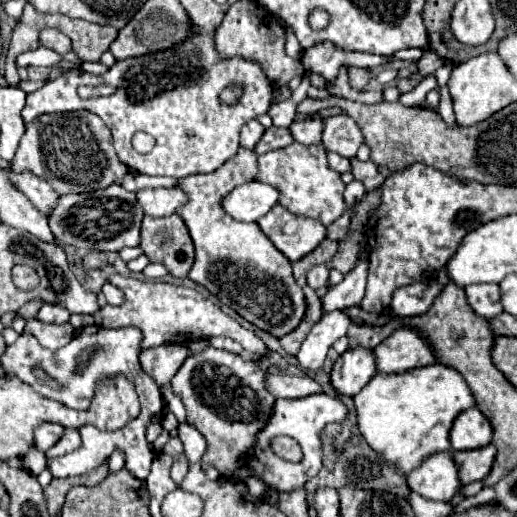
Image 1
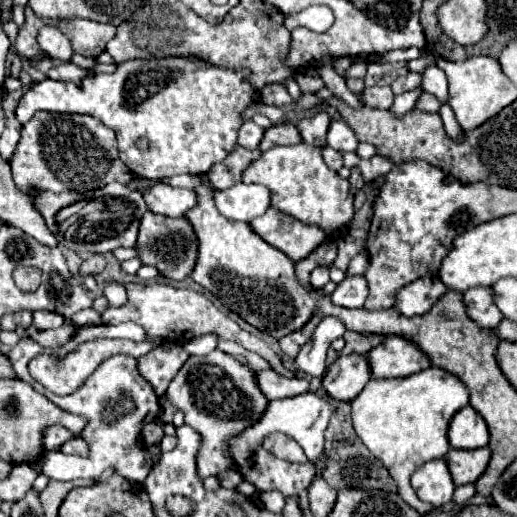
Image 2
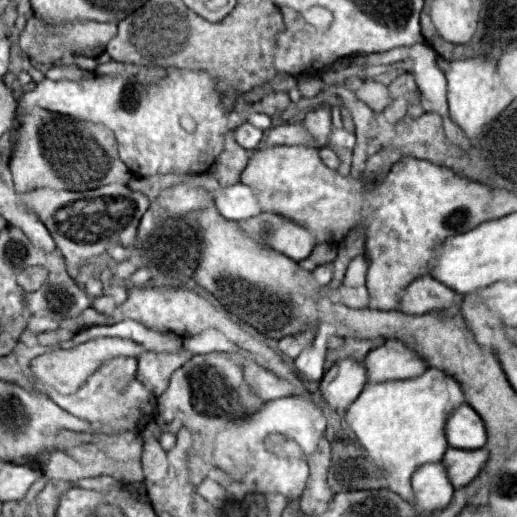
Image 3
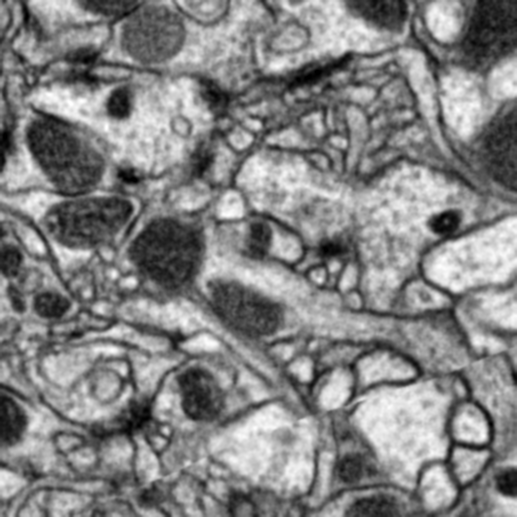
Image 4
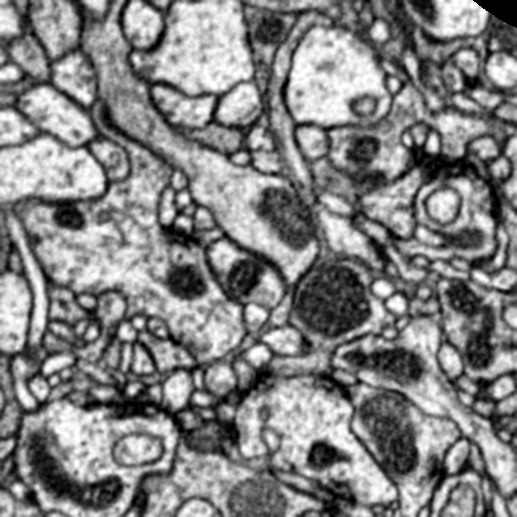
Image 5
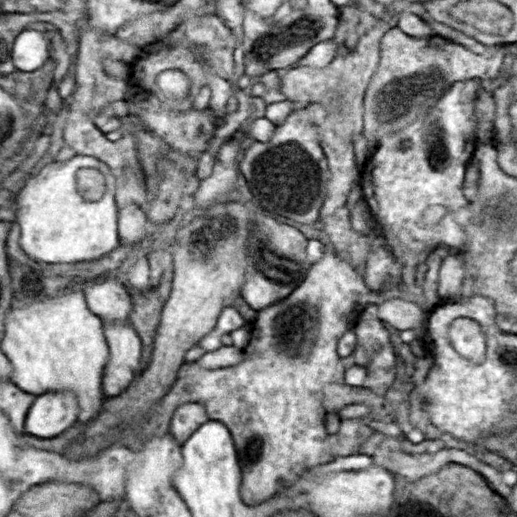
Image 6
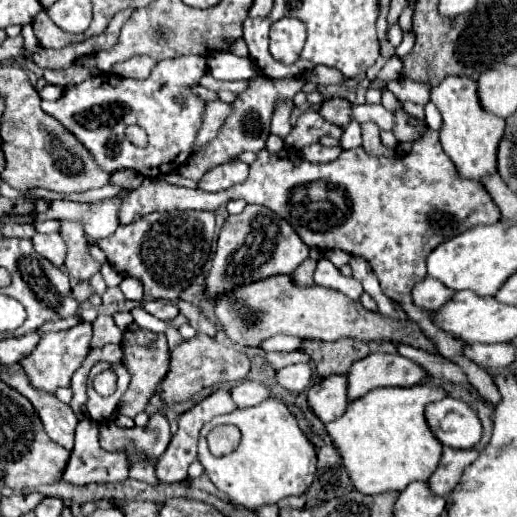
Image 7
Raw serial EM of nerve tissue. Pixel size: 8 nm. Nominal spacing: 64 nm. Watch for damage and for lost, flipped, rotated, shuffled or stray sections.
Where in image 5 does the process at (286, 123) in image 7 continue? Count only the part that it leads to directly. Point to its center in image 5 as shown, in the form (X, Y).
(177, 388)

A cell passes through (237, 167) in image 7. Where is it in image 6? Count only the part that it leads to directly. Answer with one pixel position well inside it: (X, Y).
(337, 227)

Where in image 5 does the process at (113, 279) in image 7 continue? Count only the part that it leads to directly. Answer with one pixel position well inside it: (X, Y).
(397, 305)

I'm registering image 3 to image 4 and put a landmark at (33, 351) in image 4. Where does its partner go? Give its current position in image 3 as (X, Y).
(40, 348)

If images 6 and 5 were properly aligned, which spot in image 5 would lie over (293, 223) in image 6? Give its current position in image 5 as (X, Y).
(287, 299)

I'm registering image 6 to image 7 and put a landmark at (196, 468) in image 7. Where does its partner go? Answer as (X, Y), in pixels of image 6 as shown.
(69, 150)

